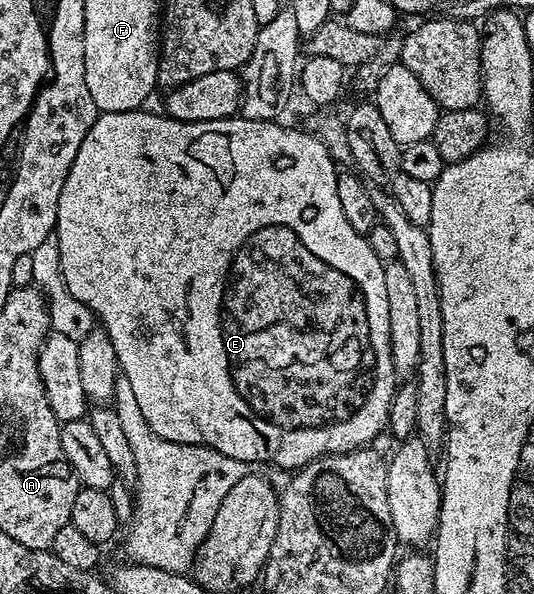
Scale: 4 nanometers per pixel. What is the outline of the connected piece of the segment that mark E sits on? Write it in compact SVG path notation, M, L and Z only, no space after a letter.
M138 110L138 111L136 111L136 112L102 112L102 113L100 113L100 115L98 115L98 117L97 117L97 120L96 120L96 122L95 122L95 123L93 123L93 125L92 125L92 126L91 126L91 130L87 130L87 138L83 138L83 146L79 146L79 154L75 154L75 162L71 162L71 170L70 170L70 171L69 171L69 173L68 173L68 174L67 174L67 182L63 182L63 194L59 194L59 206L58 206L58 207L57 207L57 227L56 227L56 229L55 229L55 235L56 235L56 237L57 237L57 245L58 245L58 246L59 246L59 266L60 266L60 267L61 267L61 273L62 273L62 274L63 274L63 282L67 282L67 290L71 290L71 294L75 294L75 298L79 298L79 302L83 302L83 306L87 306L87 307L88 307L88 308L90 308L90 310L92 310L92 311L93 311L93 314L94 314L94 317L96 317L96 319L97 319L97 320L98 320L98 321L99 321L99 324L100 324L100 327L102 327L102 328L104 328L104 329L105 329L105 333L106 333L106 334L107 334L107 335L108 335L108 336L109 336L109 337L110 337L110 338L111 338L111 346L115 346L115 354L116 354L116 355L117 355L117 367L118 367L118 369L119 369L119 372L120 372L120 375L122 375L122 376L125 376L125 377L126 377L126 378L127 378L127 382L131 382L131 394L132 394L132 395L133 395L133 397L134 397L134 398L135 398L135 402L139 402L139 410L143 410L143 418L147 418L147 426L151 426L151 430L155 430L155 434L159 434L159 438L167 438L167 439L168 439L168 440L170 440L170 441L171 441L171 442L179 442L179 443L180 443L180 444L205 444L205 445L207 445L207 447L208 447L208 448L214 448L214 449L215 449L215 450L219 450L219 454L227 454L227 458L239 458L239 462L247 462L247 463L248 463L248 464L250 464L250 466L253 466L253 465L257 465L257 464L274 464L274 466L275 466L275 467L277 467L277 468L289 468L289 469L288 469L288 470L296 470L296 469L298 469L298 468L304 468L304 467L305 467L305 465L306 465L306 464L309 464L309 463L310 463L310 462L311 462L311 461L312 461L312 460L318 460L318 459L319 459L319 458L320 458L320 457L321 457L321 456L332 456L332 455L334 455L334 454L336 454L336 453L338 453L338 452L353 452L353 451L355 451L355 449L357 449L357 448L364 448L364 447L366 447L366 446L369 446L369 445L372 445L372 444L373 444L373 443L374 443L374 441L373 441L373 439L375 439L375 438L376 438L376 436L377 436L377 435L379 435L379 434L380 434L380 432L381 432L381 431L382 431L382 432L383 432L383 433L384 433L384 432L385 432L385 431L386 431L386 428L387 428L387 425L388 425L388 422L389 422L389 407L390 407L390 406L391 406L391 402L392 402L392 401L393 401L393 393L394 393L394 391L395 391L395 389L396 389L396 388L397 388L397 387L398 387L398 384L399 384L399 377L398 377L398 375L397 375L397 373L396 373L396 372L394 372L394 370L393 370L393 363L392 363L392 362L391 362L391 334L390 334L390 333L389 333L389 319L388 319L388 318L387 318L387 290L386 290L386 289L385 289L385 287L384 287L384 286L383 286L383 270L384 270L384 269L385 269L385 264L384 264L384 263L382 263L382 260L380 260L380 258L379 258L379 257L376 257L376 256L375 256L375 251L374 251L374 250L371 250L371 246L369 246L369 245L368 245L368 242L367 242L367 240L366 240L366 237L365 237L365 236L364 236L364 235L362 235L362 233L360 233L360 232L356 232L356 230L355 230L355 229L354 229L354 228L353 228L353 227L351 227L351 222L347 222L347 218L343 218L343 205L341 205L341 204L340 204L340 203L339 203L339 194L338 194L338 192L337 192L337 191L336 191L336 190L335 190L335 182L336 182L336 181L337 181L337 174L338 174L338 171L339 171L339 168L338 168L338 165L337 165L337 164L336 164L336 163L335 163L335 161L334 161L334 158L333 158L333 156L332 156L332 155L331 155L331 153L330 153L330 152L329 152L329 151L328 151L328 150L327 150L327 146L326 146L326 145L325 145L325 144L324 144L324 142L322 142L322 140L321 140L321 139L319 139L319 137L318 137L318 136L316 136L316 135L315 135L315 134L314 134L314 133L313 133L313 132L312 132L312 131L309 131L309 132L300 132L300 130L299 130L299 129L297 129L297 128L284 128L284 126L283 126L283 125L281 125L281 122L274 122L274 121L272 121L272 120L246 120L246 119L244 119L244 118L230 118L230 119L228 119L228 120L212 120L212 121L211 121L211 122L179 122L179 121L178 121L178 120L173 120L173 119L172 119L172 118L171 118L171 117L169 117L169 116L166 116L166 115L164 115L164 114L158 114L158 116L156 116L156 114L155 114L155 113L153 113L153 112L145 112L145 111L146 111L146 110Z

